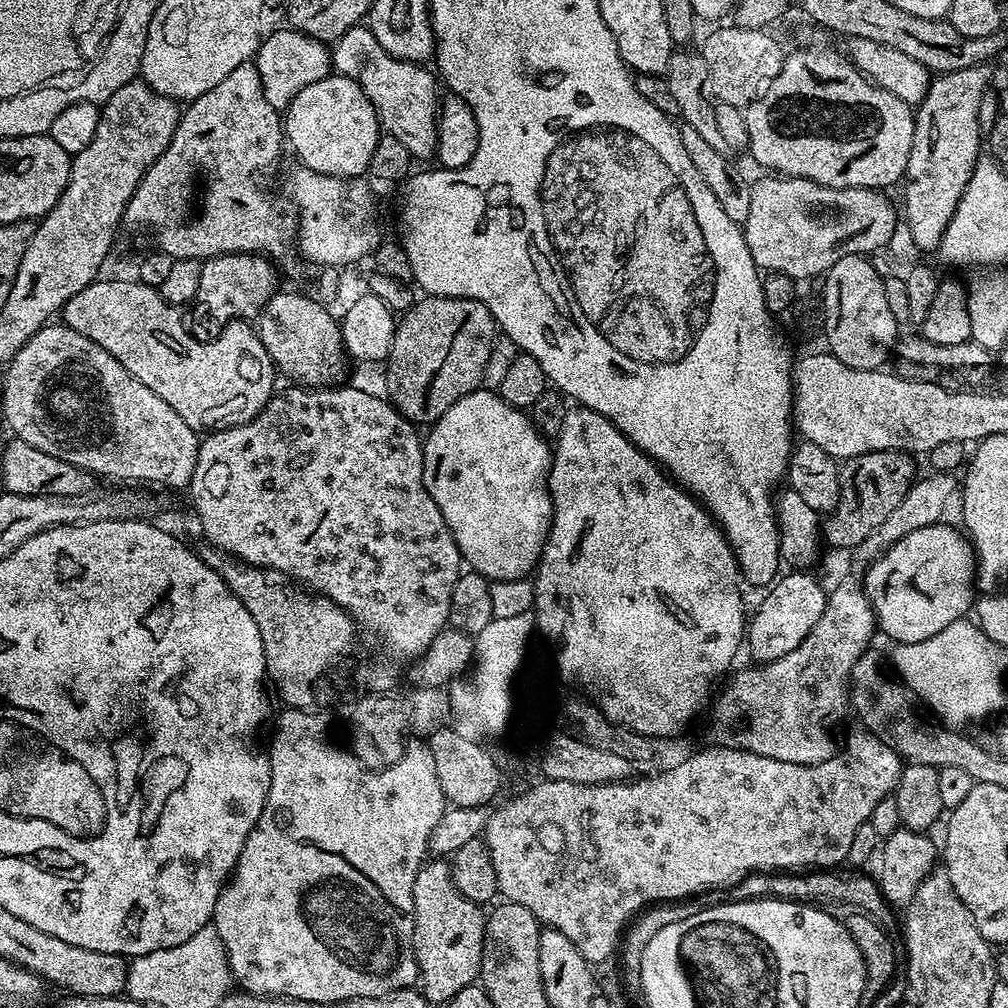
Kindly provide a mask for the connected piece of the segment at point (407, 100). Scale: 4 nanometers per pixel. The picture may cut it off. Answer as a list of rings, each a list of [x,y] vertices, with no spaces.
[[[366,26],[348,28],[346,34],[342,34],[331,45],[330,51],[333,69],[339,75],[358,82],[358,86],[362,86],[366,98],[370,98],[370,102],[376,111],[376,117],[380,120],[381,129],[387,135],[398,138],[398,142],[402,142],[402,146],[406,146],[406,150],[410,150],[413,161],[420,162],[420,160],[428,159],[431,161],[436,154],[437,77],[433,73],[432,77],[424,64],[411,64],[408,60],[394,58],[394,54],[386,54],[386,50],[382,50],[382,46],[378,43],[378,38],[374,38],[374,34]]]

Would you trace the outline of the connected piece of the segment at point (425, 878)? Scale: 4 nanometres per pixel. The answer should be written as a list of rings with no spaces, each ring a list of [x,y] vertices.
[[[429,859],[414,878],[414,910],[412,911],[412,949],[418,962],[419,991],[432,1006],[443,1006],[458,990],[477,983],[484,949],[484,922],[486,912],[479,904],[466,898],[456,889],[452,880],[452,866],[447,859]]]

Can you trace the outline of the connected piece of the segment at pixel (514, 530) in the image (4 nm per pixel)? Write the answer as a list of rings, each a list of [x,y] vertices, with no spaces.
[[[477,390],[458,398],[427,432],[422,440],[424,485],[452,531],[463,563],[490,582],[527,577],[539,564],[540,551],[552,527],[548,475],[552,469],[553,445],[532,424],[532,417],[525,409],[508,404],[492,390]]]

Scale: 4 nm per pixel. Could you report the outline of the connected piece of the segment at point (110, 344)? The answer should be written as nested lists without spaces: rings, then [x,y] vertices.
[[[97,278],[90,286],[78,290],[70,302],[62,309],[62,323],[70,330],[78,330],[86,338],[98,342],[102,350],[114,354],[142,386],[150,386],[186,426],[198,434],[221,432],[234,426],[250,422],[273,399],[272,387],[278,381],[278,369],[273,364],[266,346],[262,346],[259,331],[247,320],[230,320],[213,340],[195,340],[184,329],[181,309],[175,304],[167,304],[157,289],[140,283],[135,278],[129,280],[104,280]]]

